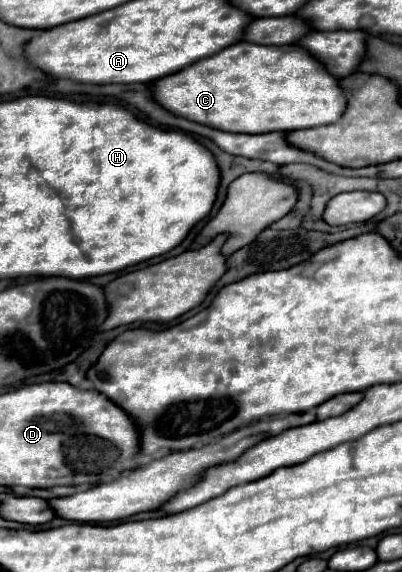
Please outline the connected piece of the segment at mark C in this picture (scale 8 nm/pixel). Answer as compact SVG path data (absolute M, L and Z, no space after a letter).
M237 42L169 78L159 78L149 86L151 96L173 116L215 128L241 134L265 134L265 132L291 132L335 122L345 112L345 94L337 86L337 78L329 78L305 50L299 46L257 46L249 42Z

